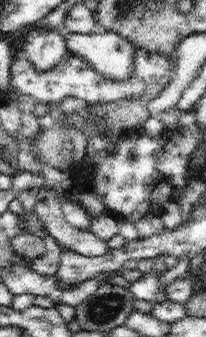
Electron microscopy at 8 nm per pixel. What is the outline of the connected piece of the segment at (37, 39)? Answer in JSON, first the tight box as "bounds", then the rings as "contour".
{"bounds":[23,29,66,71],"contour":[[[32,29],[24,41],[23,53],[26,59],[40,71],[54,68],[66,54],[64,35],[58,29]]]}

